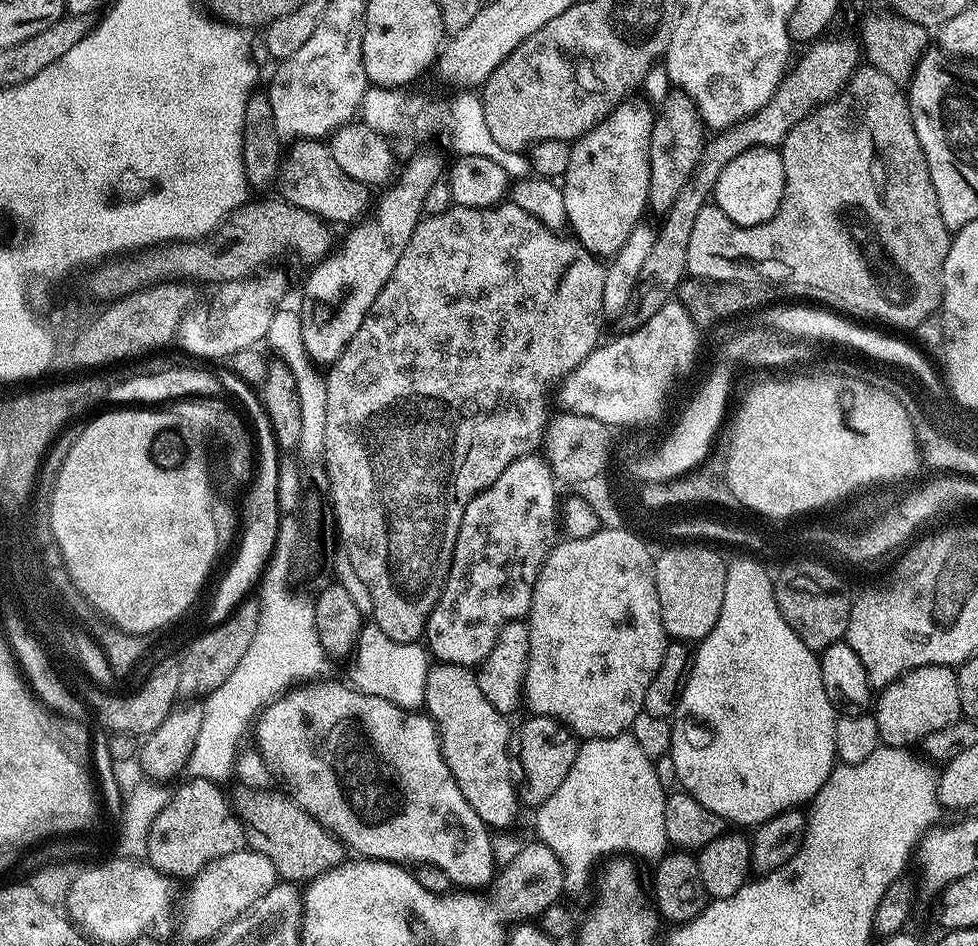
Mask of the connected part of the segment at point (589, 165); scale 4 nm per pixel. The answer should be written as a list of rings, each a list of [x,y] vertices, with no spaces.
[[[643,99],[634,100],[619,104],[601,124],[596,124],[575,140],[570,154],[570,166],[562,178],[568,215],[567,227],[570,232],[573,232],[571,235],[578,243],[597,258],[611,258],[618,250],[622,250],[634,226],[645,219],[644,212],[646,213],[648,208],[648,191],[650,190],[648,159],[650,158],[650,134],[654,114],[651,109],[648,110],[649,105]]]

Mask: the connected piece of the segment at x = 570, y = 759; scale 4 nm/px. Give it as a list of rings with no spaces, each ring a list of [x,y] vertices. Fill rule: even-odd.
[[[529,715],[529,720],[518,728],[518,744],[520,740],[520,756],[518,752],[518,768],[524,771],[522,776],[523,796],[522,800],[529,809],[535,810],[540,807],[554,790],[570,774],[570,766],[574,766],[574,758],[578,758],[578,750],[581,741],[575,732],[566,724],[560,723],[553,716]],[[528,791],[528,793],[526,792]]]

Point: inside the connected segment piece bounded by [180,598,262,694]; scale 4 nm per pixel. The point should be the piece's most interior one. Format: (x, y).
(207, 663)

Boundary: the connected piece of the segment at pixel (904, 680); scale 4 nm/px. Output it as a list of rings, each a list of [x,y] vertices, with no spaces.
[[[947,664],[922,666],[889,684],[875,697],[874,715],[881,745],[908,748],[919,745],[928,735],[961,719],[957,669]]]

